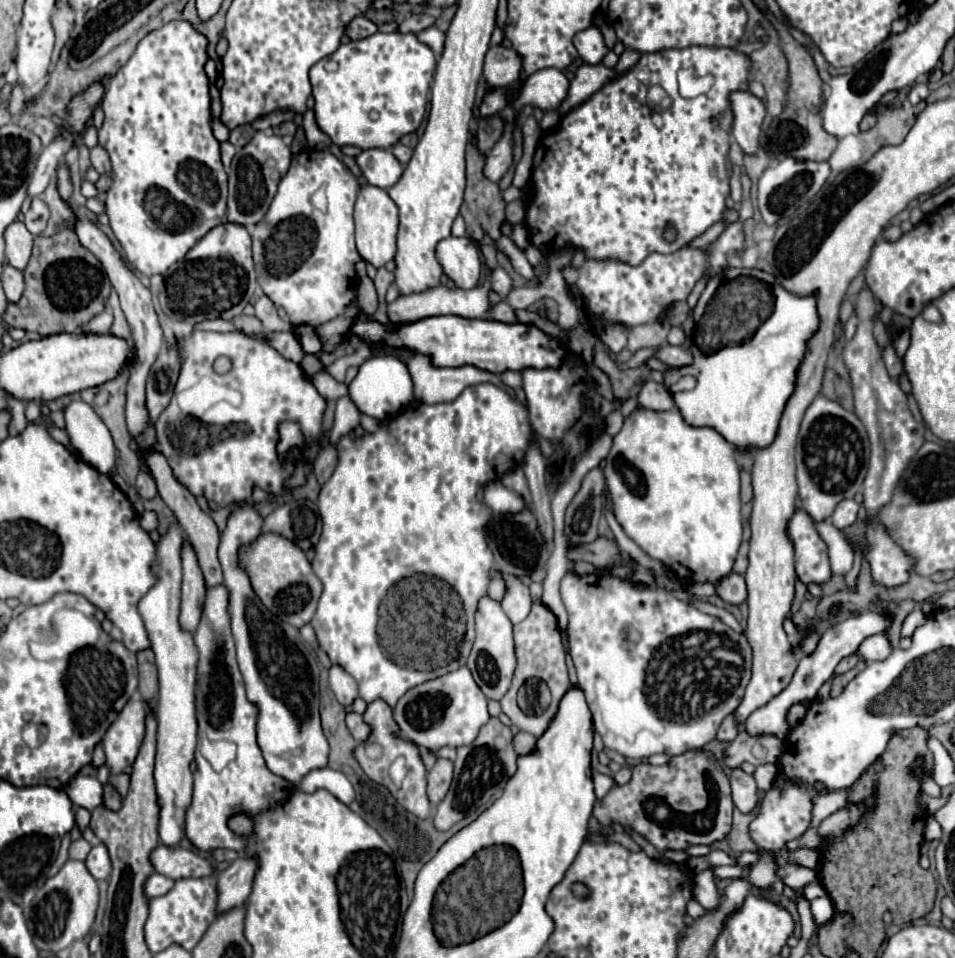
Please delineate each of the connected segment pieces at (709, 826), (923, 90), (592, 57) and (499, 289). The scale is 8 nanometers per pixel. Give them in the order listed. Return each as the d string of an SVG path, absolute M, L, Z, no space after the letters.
M690 750L672 756L664 766L636 764L632 780L624 786L614 786L602 802L594 806L594 818L608 828L610 822L634 828L640 836L662 850L684 850L692 844L710 846L728 836L732 826L732 796L730 782L722 764L708 750Z
M918 82L918 84L914 84L914 88L908 94L908 102L918 104L918 102L926 100L926 96L928 96L928 86L924 82Z
M590 26L582 32L578 32L574 36L574 48L578 50L580 58L586 62L586 64L600 64L600 60L604 58L604 54L608 52L604 40L602 40L602 34L598 28Z
M494 268L494 270L492 270L492 290L504 298L504 296L510 294L512 288L514 288L514 286L512 286L510 274L508 274L504 268Z

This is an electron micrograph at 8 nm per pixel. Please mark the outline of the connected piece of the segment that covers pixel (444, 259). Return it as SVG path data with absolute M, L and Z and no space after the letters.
M444 238L438 248L436 256L444 274L458 286L458 288L474 288L482 276L482 258L476 242L470 238Z

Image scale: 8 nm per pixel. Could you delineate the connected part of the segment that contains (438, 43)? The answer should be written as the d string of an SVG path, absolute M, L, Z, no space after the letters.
M426 28L418 34L418 40L422 40L424 44L428 44L430 48L434 48L434 52L440 56L442 48L444 48L444 32L440 32L438 28Z

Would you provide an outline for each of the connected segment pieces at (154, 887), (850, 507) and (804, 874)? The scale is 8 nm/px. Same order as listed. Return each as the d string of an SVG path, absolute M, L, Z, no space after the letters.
M154 872L154 876L150 876L150 880L146 880L146 896L148 898L164 896L166 892L170 892L170 888L174 888L174 880L170 880L168 876L162 876L158 872Z
M842 500L830 520L838 530L844 530L858 520L858 510L860 510L860 504L856 500Z
M786 864L786 866L780 866L776 870L778 878L790 886L790 888L798 888L802 890L808 882L818 882L818 876L814 870L810 868L804 868L804 866L798 866L798 864Z

